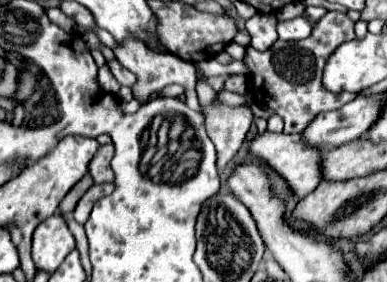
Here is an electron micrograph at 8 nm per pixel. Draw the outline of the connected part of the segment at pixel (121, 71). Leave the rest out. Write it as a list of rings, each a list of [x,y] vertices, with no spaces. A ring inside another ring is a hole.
[[[112,61],[112,63],[108,63],[108,65],[110,65],[110,69],[112,69],[112,73],[114,73],[114,77],[118,79],[120,85],[126,85],[126,87],[136,85],[136,75],[134,75],[132,71],[124,69],[118,61]]]

